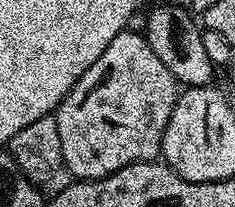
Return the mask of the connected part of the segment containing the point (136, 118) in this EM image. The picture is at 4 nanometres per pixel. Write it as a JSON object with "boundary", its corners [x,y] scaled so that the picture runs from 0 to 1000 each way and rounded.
{"boundary":[[[566,140],[506,155],[489,198],[438,237],[438,275],[421,275],[353,372],[336,372],[328,406],[243,512],[234,570],[272,821],[294,821],[315,870],[430,865],[562,787],[664,773],[685,744],[694,643],[711,623],[711,585],[728,585],[757,454],[749,372],[694,295],[677,295],[677,275],[660,275],[613,164],[583,155],[579,169]]]}

